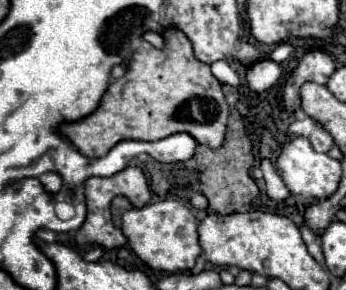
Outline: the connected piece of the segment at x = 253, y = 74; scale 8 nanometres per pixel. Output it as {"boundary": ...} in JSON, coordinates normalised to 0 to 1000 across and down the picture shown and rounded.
{"boundary":[[[754,207],[737,214],[720,241],[714,241],[714,283],[720,303],[731,317],[766,317],[777,310],[812,262],[812,228],[789,207]]]}

